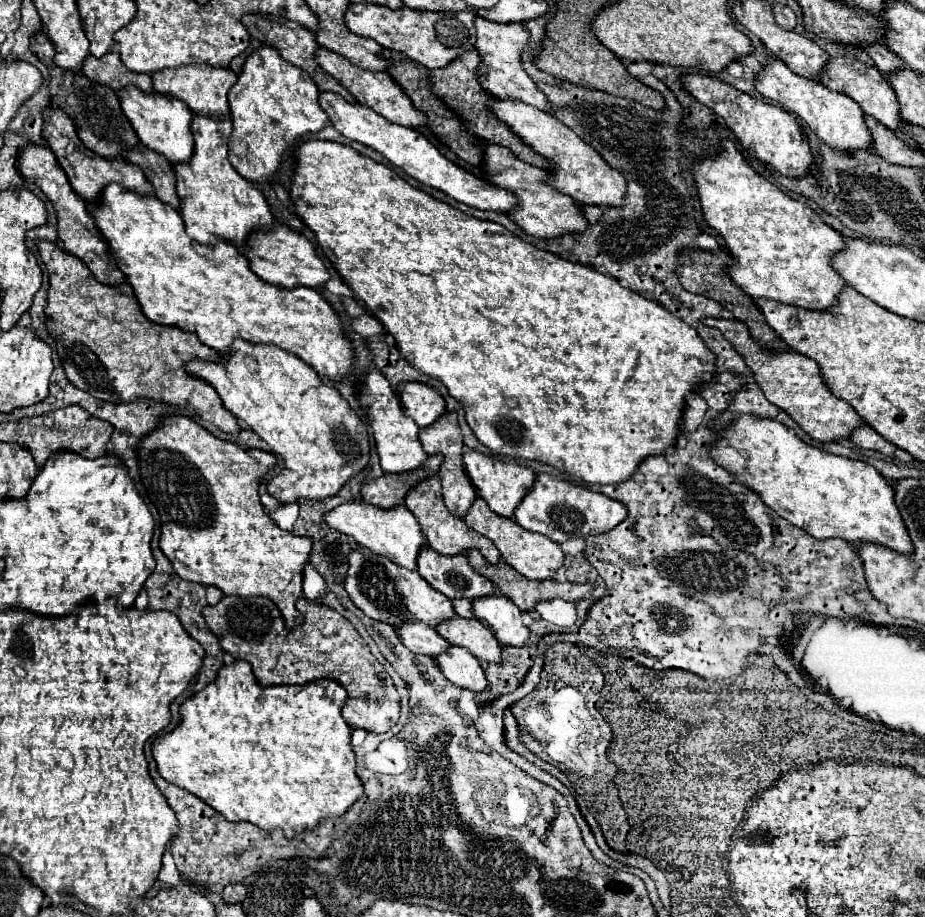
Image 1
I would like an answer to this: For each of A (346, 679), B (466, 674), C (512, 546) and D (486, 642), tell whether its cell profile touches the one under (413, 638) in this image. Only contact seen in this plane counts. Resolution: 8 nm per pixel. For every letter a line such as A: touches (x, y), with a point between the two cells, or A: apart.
A: apart
B: touches (443, 652)
C: apart
D: touches (443, 636)

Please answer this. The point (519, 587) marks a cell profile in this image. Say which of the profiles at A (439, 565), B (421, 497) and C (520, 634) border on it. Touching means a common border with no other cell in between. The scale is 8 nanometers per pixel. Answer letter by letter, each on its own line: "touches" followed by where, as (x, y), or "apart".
A: touches (481, 574)
B: touches (483, 556)
C: touches (512, 601)

